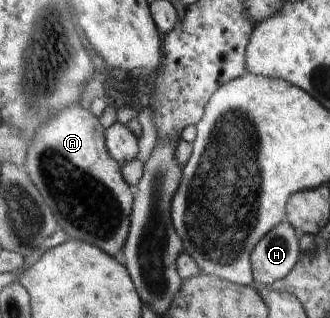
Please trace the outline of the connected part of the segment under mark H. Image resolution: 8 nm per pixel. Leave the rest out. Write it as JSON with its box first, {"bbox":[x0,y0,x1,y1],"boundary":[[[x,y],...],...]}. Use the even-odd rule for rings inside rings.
{"bbox":[250,221,302,286],"boundary":[[[285,221],[261,238],[250,257],[254,283],[271,286],[297,267],[302,259],[302,246],[297,243],[293,226]]]}

